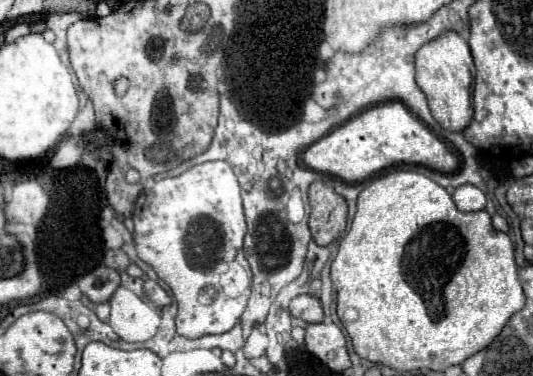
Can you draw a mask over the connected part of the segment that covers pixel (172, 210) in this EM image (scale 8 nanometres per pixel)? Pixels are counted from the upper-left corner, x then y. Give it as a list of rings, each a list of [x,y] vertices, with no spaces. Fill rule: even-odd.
[[[205,162],[175,178],[153,182],[135,202],[133,222],[137,256],[147,262],[175,294],[179,306],[177,332],[185,338],[229,332],[239,322],[251,294],[251,268],[243,256],[243,236],[247,226],[241,206],[241,186],[231,166],[227,162]]]

